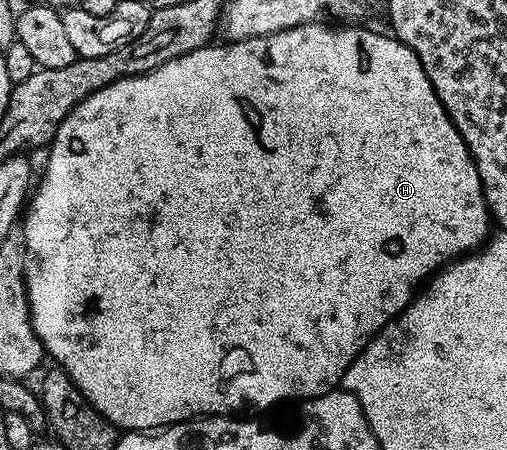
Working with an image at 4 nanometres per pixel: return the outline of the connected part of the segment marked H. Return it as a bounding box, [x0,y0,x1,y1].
[22,20,490,431]

